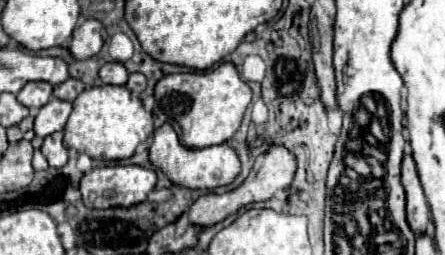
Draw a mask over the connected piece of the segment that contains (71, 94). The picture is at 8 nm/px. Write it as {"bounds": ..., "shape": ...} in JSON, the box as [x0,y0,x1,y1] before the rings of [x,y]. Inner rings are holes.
{"bounds":[54,79,86,103],"shape":[[[68,79],[68,81],[64,81],[64,83],[60,83],[60,85],[54,87],[54,95],[58,99],[64,99],[64,101],[70,101],[72,103],[84,89],[86,89],[86,85],[82,81]]]}

